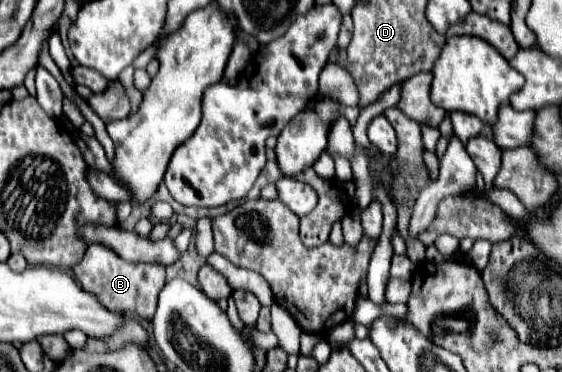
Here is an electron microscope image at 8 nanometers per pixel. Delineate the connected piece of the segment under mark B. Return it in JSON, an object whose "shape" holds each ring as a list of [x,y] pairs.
{"shape":[[[90,245],[84,259],[72,269],[82,289],[94,293],[100,303],[112,311],[132,311],[142,319],[152,319],[158,303],[158,293],[166,285],[166,267],[154,263],[128,263],[120,259],[112,249],[102,245]]]}

